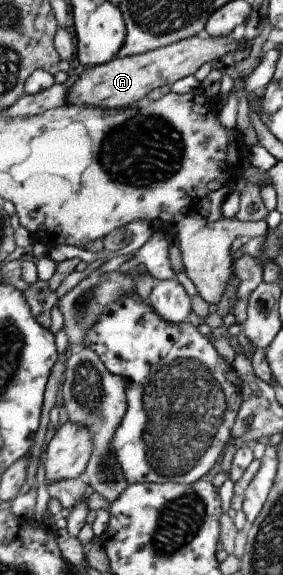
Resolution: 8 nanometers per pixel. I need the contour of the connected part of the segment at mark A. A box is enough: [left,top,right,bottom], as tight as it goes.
[67,36,240,108]

